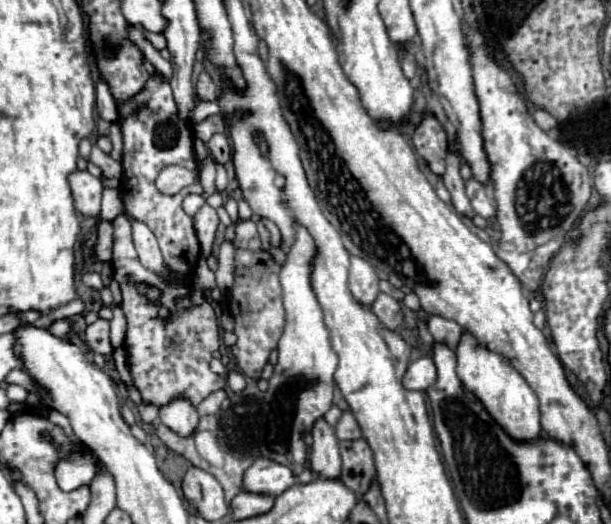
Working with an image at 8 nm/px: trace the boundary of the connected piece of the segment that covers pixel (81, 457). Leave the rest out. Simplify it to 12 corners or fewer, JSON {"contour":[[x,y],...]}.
{"contour":[[74,450],[56,466],[56,482],[70,492],[90,484],[98,458]]}

